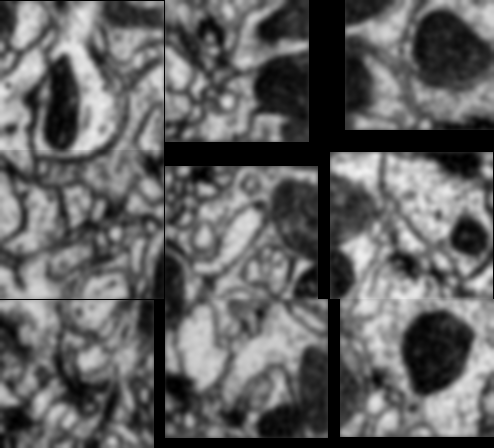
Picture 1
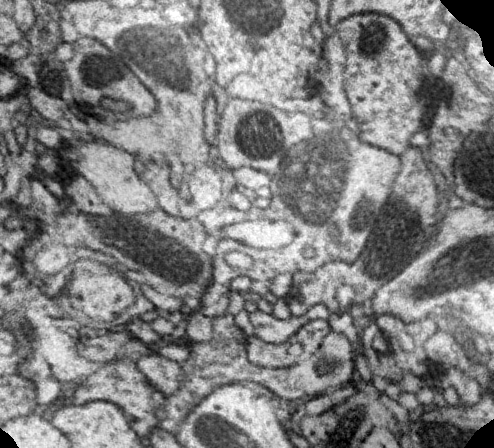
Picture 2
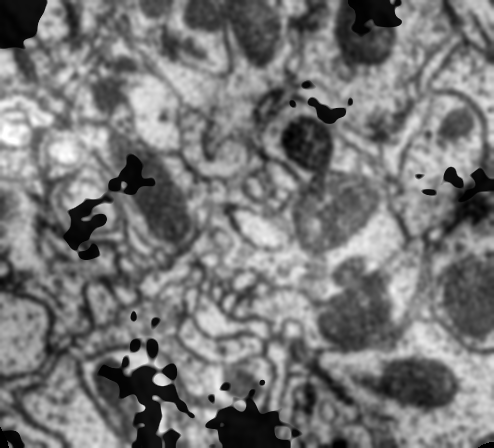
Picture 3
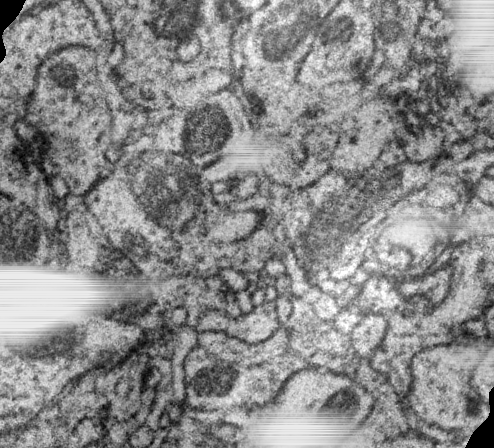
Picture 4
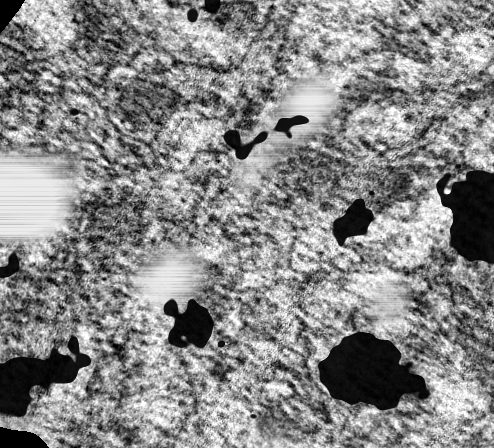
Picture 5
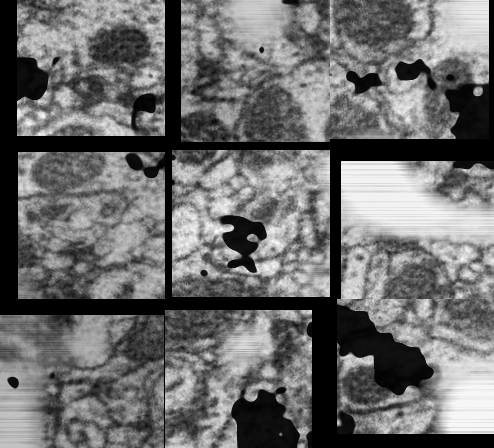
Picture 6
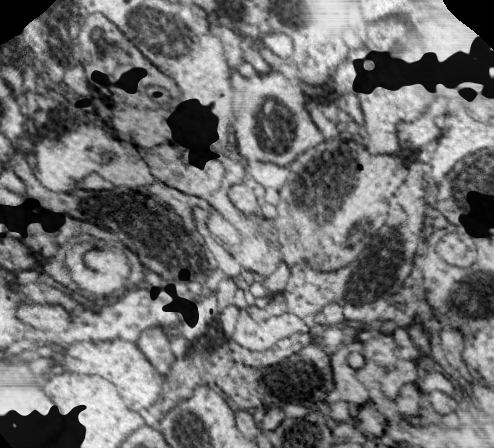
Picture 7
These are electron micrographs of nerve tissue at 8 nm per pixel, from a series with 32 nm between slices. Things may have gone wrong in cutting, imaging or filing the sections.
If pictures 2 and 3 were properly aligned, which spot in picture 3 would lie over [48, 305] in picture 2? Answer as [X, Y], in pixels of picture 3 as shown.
[40, 190]

